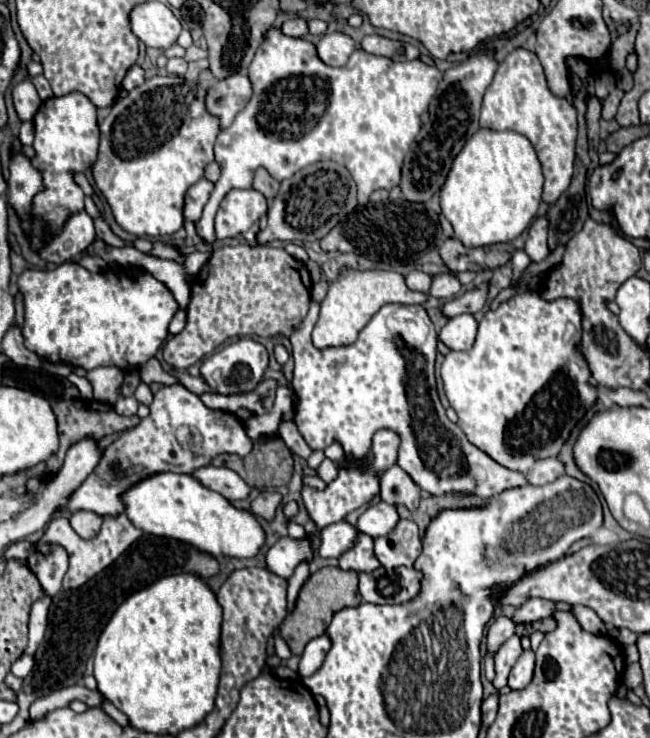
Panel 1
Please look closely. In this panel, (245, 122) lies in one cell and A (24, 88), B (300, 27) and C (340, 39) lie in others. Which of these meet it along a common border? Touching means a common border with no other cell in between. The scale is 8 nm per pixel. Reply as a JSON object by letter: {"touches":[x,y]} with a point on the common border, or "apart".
{"A":"apart","B":{"touches":[290,35]},"C":{"touches":[329,65]}}

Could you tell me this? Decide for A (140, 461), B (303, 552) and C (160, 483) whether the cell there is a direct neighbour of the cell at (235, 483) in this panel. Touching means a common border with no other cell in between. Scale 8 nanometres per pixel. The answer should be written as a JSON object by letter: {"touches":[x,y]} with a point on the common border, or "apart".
{"A":{"touches":[201,467]},"B":"apart","C":{"touches":[210,488]}}

